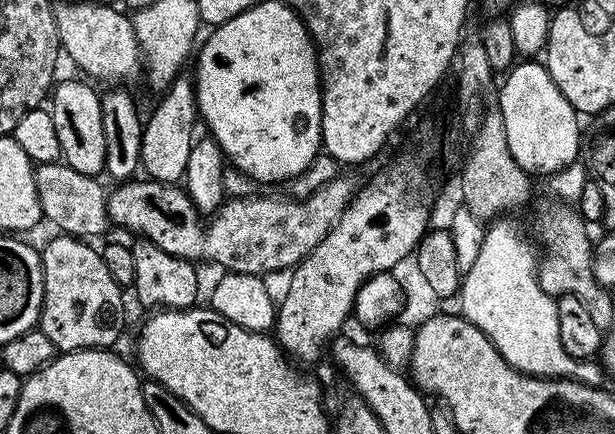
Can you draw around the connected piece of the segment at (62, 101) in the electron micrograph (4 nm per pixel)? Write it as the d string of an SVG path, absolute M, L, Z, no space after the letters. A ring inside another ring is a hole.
M64 80L50 93L50 111L54 118L54 131L58 133L58 146L63 163L69 164L78 174L99 177L106 162L106 134L102 130L101 93L91 88L91 83Z

